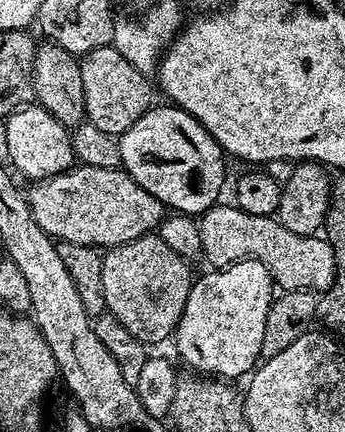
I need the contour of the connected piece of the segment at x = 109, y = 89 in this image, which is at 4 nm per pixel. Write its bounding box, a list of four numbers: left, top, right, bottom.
[79,45,152,136]

